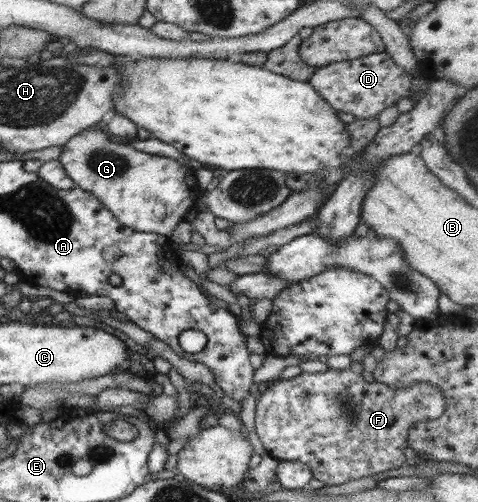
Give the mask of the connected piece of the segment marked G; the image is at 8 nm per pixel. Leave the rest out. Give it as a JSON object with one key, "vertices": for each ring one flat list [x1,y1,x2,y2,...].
{"vertices":[[89,128,72,136,63,146,58,161,76,187,93,193,105,205,113,216,129,228,139,232,155,232,169,237,171,232,185,221,185,214,191,208,197,208,197,198,201,192,196,172,191,167,165,156,155,156,135,149,102,129]]}

